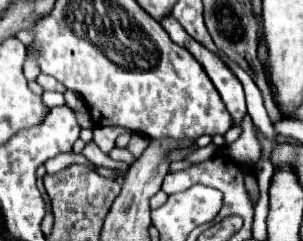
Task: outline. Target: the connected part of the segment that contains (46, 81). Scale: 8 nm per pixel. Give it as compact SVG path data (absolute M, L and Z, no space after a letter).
M39 74L37 76L37 82L41 84L43 90L55 90L55 92L65 92L65 86L61 82L57 82L53 76L47 76L47 74Z

